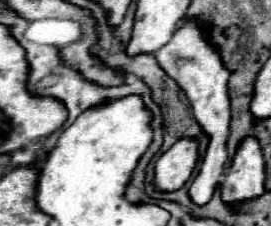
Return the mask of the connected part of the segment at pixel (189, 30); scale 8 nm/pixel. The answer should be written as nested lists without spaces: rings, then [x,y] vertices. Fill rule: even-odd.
[[[183,19],[171,41],[167,45],[163,45],[159,51],[155,51],[155,59],[161,65],[161,69],[175,79],[175,83],[185,91],[195,119],[197,123],[203,127],[203,131],[209,135],[209,149],[205,153],[205,159],[201,163],[201,169],[197,173],[197,177],[193,179],[191,187],[189,187],[189,195],[193,199],[193,203],[197,205],[205,205],[215,187],[221,181],[223,175],[223,165],[227,161],[227,149],[225,149],[225,141],[229,135],[229,95],[227,95],[227,81],[229,81],[229,71],[221,59],[221,51],[217,45],[213,45],[211,37],[211,29],[213,25],[207,21],[197,21],[197,19]]]

